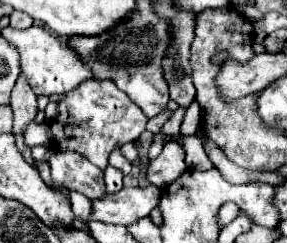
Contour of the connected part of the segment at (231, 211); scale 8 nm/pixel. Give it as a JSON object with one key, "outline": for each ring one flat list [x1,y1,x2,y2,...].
{"outline":[[227,203,227,205,223,205,221,209,219,209,219,227,225,227,225,225,229,225,235,217,239,215,239,207,235,207,233,203]]}

